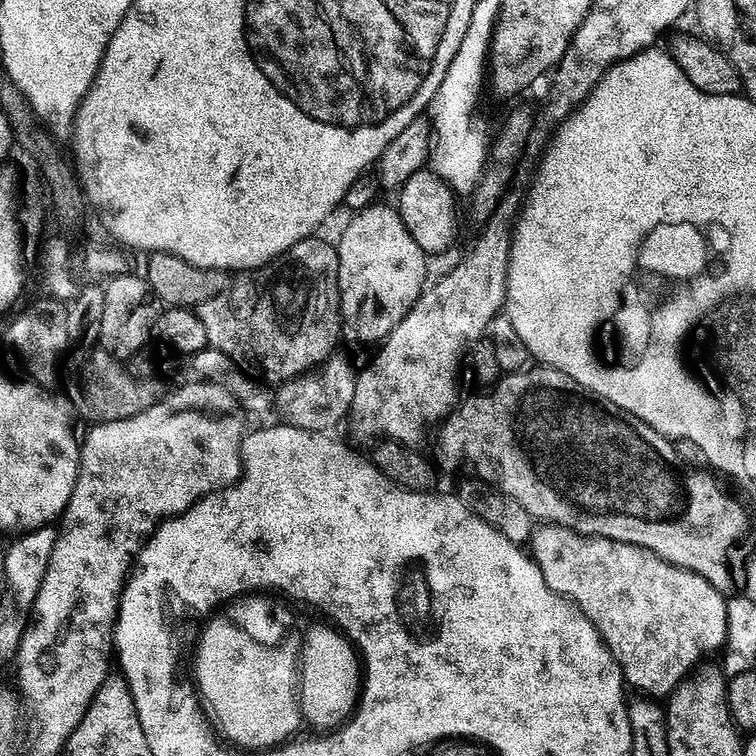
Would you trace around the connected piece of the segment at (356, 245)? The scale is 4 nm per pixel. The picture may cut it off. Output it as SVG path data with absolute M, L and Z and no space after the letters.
M374 202L353 216L356 217L345 226L340 240L335 241L340 318L345 333L353 332L362 343L375 345L402 322L424 291L429 279L429 257L414 242L393 205L391 208Z

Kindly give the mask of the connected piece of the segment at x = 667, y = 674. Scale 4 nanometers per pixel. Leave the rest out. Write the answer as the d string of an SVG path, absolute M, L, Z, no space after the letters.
M541 523L533 531L530 555L542 570L546 586L579 608L581 614L600 631L606 646L620 663L627 687L637 688L640 691L638 693L645 697L667 697L695 669L692 667L703 656L716 651L719 653L725 647L725 593L697 572L667 564L661 556L642 546L618 542L605 536L582 536L569 528Z

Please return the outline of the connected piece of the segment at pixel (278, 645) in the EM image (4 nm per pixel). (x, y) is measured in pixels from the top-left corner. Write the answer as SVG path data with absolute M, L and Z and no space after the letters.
M247 597L237 598L225 603L207 621L209 624L199 629L194 684L215 731L237 749L275 748L295 737L296 727L302 724L298 699L298 657L302 636L298 630L296 633L296 620L287 606L287 603L279 599L268 604L251 601Z

